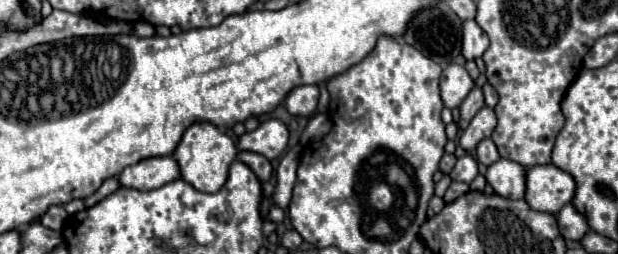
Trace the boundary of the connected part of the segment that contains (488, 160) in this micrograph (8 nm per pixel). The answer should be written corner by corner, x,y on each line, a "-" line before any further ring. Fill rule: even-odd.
483,139
479,145
477,145
477,161
483,163
485,167
489,167
491,163
495,163
499,159
499,151
495,147
495,143
491,139

